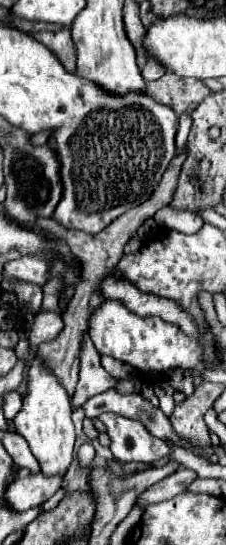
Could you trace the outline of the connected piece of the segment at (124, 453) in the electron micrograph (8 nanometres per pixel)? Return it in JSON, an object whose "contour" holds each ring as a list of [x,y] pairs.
{"contour":[[[103,413],[99,419],[107,427],[107,435],[111,437],[111,451],[117,459],[149,463],[171,455],[165,441],[151,435],[137,419],[127,419],[117,413]]]}

